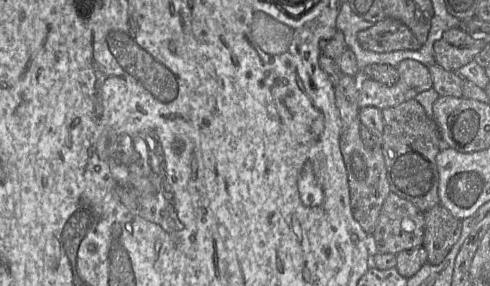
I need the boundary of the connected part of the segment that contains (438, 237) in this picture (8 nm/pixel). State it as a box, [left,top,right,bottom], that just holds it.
[422,204,462,264]

